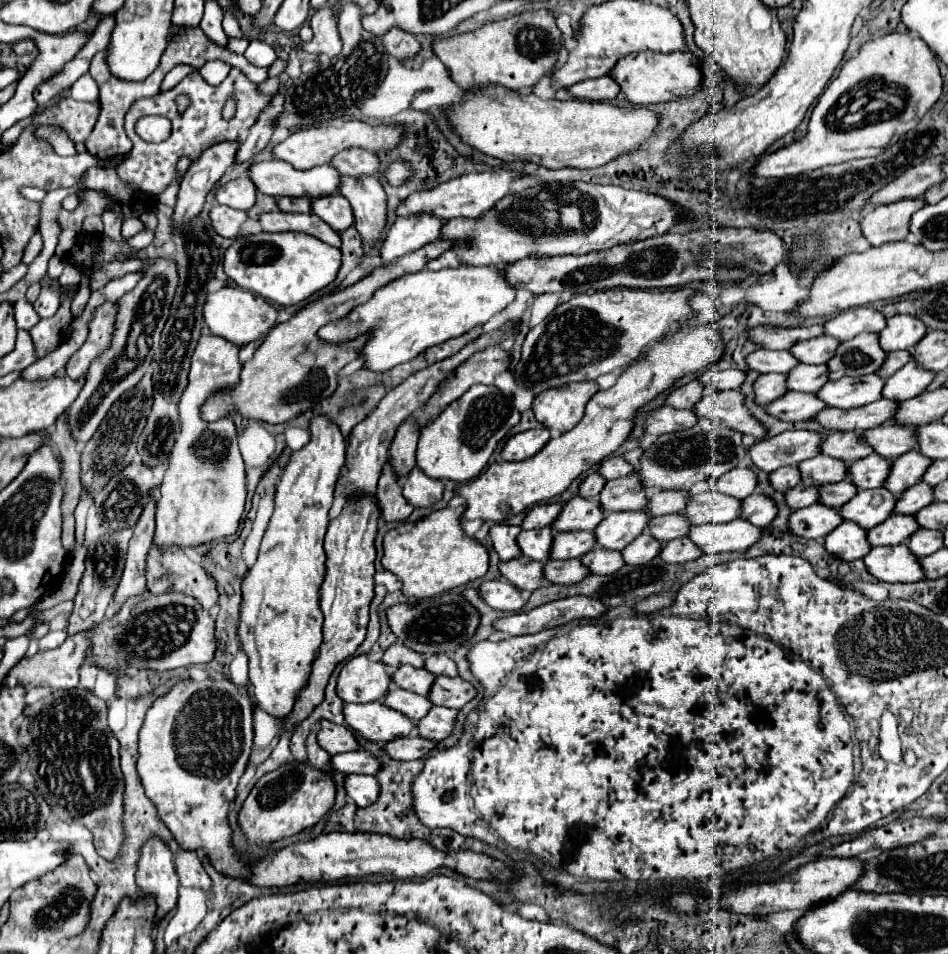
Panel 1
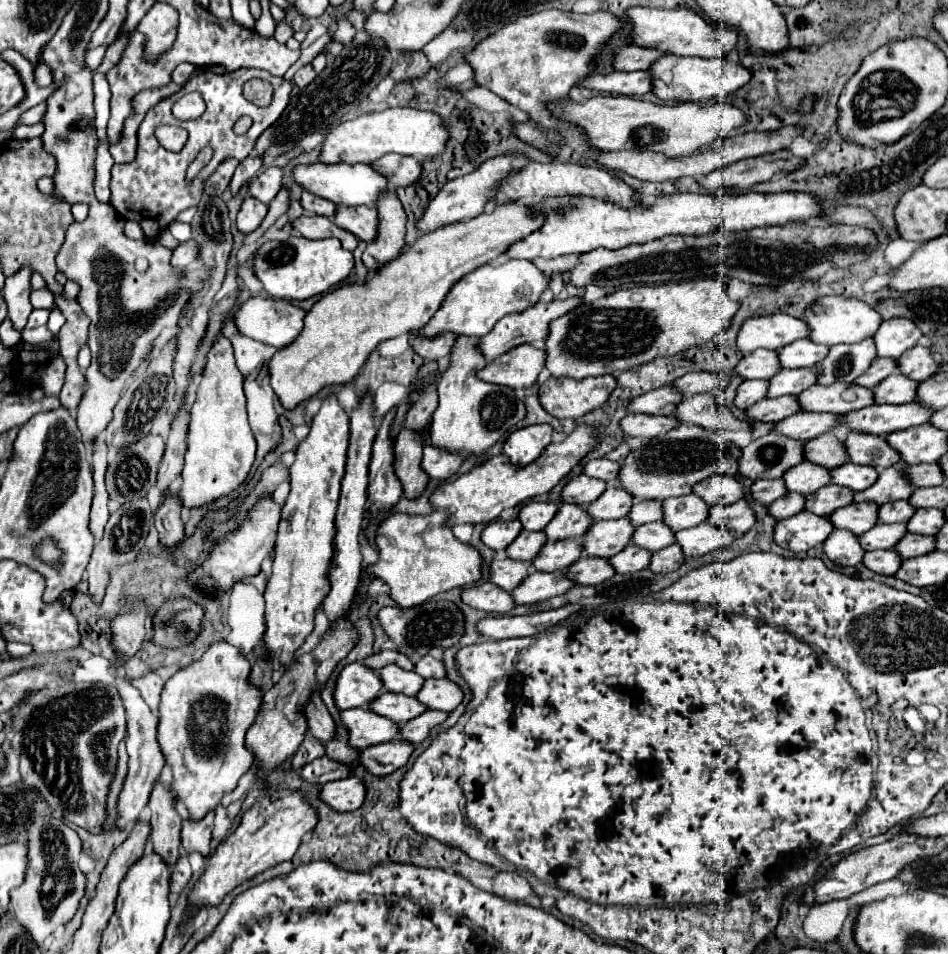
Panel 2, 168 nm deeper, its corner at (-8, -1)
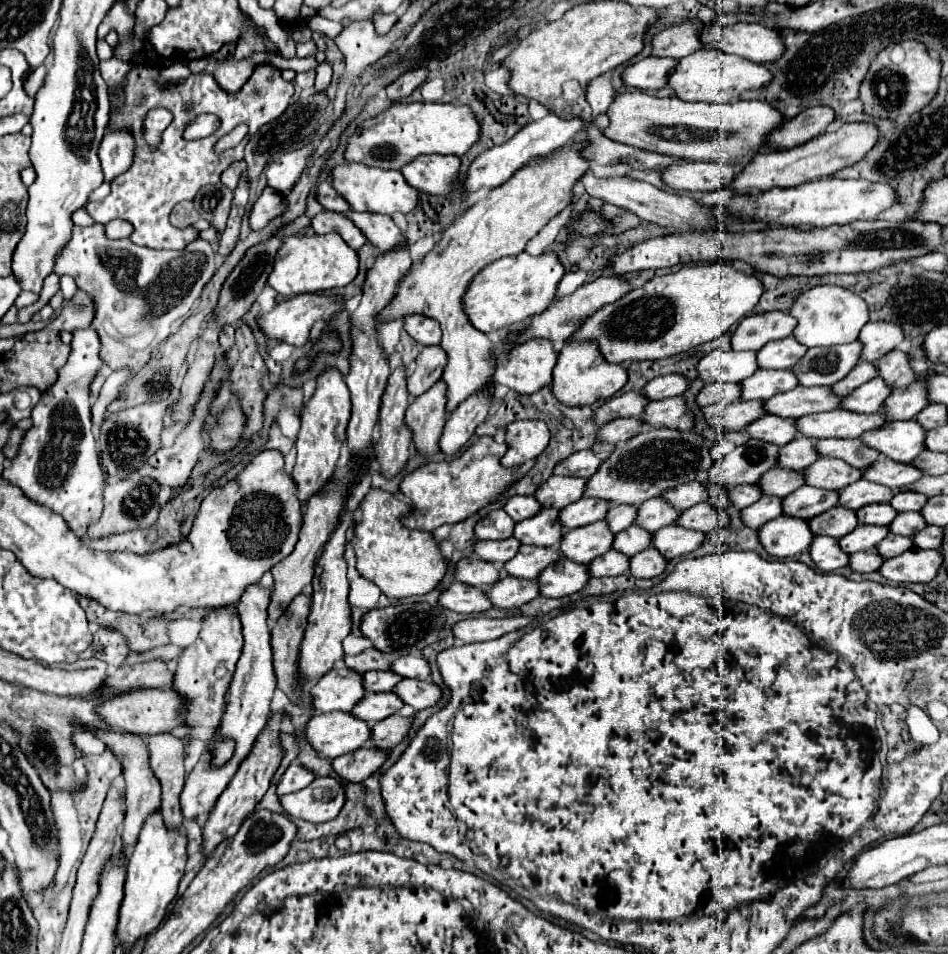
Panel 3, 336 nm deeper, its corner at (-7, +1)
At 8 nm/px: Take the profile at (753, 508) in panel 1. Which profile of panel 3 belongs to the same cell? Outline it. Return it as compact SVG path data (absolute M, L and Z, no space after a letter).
M699 502L679 514L675 520L677 526L689 528L689 530L699 530L699 532L711 532L717 524L723 522L723 516L711 506L709 502Z

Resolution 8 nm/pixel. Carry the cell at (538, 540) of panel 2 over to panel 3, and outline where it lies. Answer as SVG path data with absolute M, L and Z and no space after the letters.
M507 538L507 540L475 540L473 552L481 560L485 560L485 562L493 562L493 564L499 562L499 564L503 564L503 562L511 560L517 554L519 546L521 544L517 542L517 538Z

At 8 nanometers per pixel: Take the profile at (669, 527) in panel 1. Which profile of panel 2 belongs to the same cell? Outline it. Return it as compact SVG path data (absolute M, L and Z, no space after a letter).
M660 520L660 522L652 522L652 524L642 524L640 528L636 528L632 542L650 552L656 552L656 550L662 550L664 546L674 544L676 536L674 536L672 528L668 528L668 524L662 524L662 520Z

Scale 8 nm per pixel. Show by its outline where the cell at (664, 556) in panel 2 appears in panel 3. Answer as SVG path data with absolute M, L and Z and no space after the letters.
M643 550L629 558L629 574L635 578L655 578L665 570L665 558L657 550Z

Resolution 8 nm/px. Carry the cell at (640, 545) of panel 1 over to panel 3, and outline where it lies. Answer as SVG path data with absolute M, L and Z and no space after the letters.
M609 550L607 554L591 560L587 564L587 572L591 578L625 574L627 572L627 558L623 558L623 554L615 554L615 550Z

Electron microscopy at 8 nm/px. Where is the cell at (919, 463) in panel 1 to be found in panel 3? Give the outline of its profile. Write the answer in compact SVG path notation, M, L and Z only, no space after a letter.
M859 480L851 486L845 486L839 490L839 506L849 510L859 510L861 506L873 504L873 502L889 502L893 492L887 486L879 486L875 482Z

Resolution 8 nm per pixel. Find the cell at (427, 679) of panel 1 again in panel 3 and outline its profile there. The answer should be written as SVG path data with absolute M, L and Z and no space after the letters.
M371 670L363 674L363 688L365 692L391 692L391 688L403 678L399 674L391 674L391 670Z

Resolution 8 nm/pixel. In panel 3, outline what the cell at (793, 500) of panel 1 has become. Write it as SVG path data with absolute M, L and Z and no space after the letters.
M761 496L757 502L753 502L751 506L743 508L741 510L741 522L747 526L747 528L761 528L765 522L777 518L783 514L783 508L779 506L781 498L765 498Z

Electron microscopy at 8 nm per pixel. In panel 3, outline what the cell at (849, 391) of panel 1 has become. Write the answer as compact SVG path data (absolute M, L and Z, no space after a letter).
M797 386L791 392L775 394L775 398L769 398L763 402L765 414L781 416L781 418L799 418L803 414L815 414L815 412L829 412L839 406L837 396L831 394L831 388L805 388Z

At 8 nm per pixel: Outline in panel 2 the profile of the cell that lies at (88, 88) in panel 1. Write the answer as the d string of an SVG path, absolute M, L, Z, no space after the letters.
M96 74L94 78L94 110L96 110L96 134L98 140L106 140L106 124L110 118L110 88L104 74Z

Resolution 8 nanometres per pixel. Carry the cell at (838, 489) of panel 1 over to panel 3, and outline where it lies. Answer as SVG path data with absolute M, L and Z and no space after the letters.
M801 486L795 492L787 494L781 504L783 514L801 520L811 520L813 516L837 506L837 500L837 492L833 490L815 490L811 486Z

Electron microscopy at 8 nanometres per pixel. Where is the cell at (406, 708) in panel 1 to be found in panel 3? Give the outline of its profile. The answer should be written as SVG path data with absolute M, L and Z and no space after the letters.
M393 692L389 694L365 694L357 704L355 708L351 710L351 714L355 718L361 718L363 722L379 722L379 720L385 720L387 716L391 716L395 710L399 710L403 706L401 698L395 696Z

